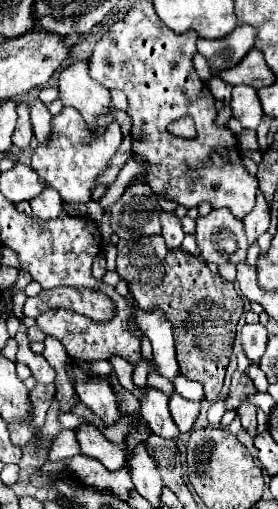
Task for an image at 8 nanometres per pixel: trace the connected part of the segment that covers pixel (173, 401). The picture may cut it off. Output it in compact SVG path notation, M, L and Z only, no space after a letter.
M174 394L170 398L170 412L172 412L172 418L174 418L176 426L180 428L180 432L188 432L192 428L194 420L198 418L200 402L192 402L192 400L186 400L186 398Z

